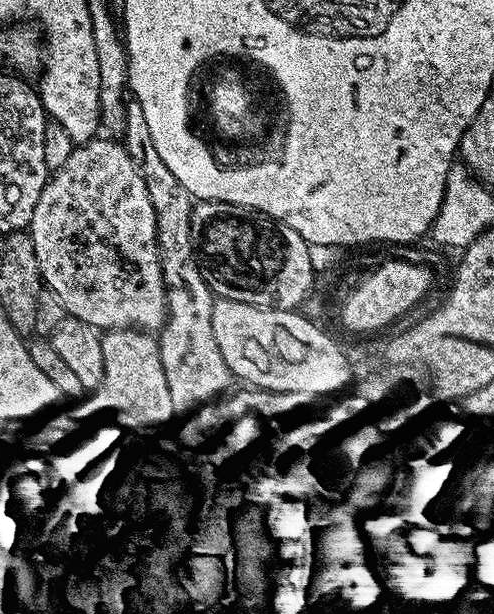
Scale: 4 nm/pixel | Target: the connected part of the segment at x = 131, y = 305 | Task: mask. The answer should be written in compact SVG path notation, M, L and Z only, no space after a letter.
M94 137L89 140L88 143L82 143L80 145L74 146L73 152L68 158L67 162L58 171L52 172L51 178L48 183L45 184L43 193L39 193L39 205L35 205L35 213L31 217L31 221L28 225L28 232L30 237L35 241L35 257L39 260L39 273L41 274L42 284L46 288L49 287L51 290L57 294L57 299L61 302L61 307L66 316L78 319L79 321L87 321L87 325L100 329L102 332L106 331L147 331L150 333L160 332L161 328L165 326L165 319L169 315L169 306L167 305L167 289L165 287L165 282L163 281L163 269L161 268L161 254L159 253L159 245L157 244L157 226L155 225L155 208L151 205L151 193L147 193L147 185L143 185L143 177L139 177L139 169L135 165L135 161L127 153L124 142L115 140L113 137L105 137L109 139L101 139L102 137Z

